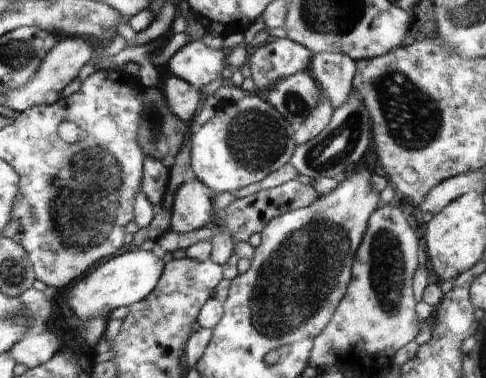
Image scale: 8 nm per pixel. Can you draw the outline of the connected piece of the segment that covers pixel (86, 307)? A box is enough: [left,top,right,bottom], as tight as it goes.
[63,249,164,321]

